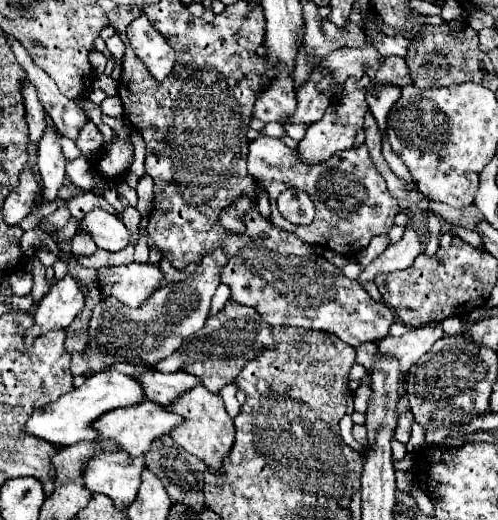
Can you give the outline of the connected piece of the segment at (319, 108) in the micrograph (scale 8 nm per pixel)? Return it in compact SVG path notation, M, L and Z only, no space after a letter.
M311 76L309 82L305 82L297 92L297 110L289 122L313 124L325 114L327 106L327 98L319 98L319 92L315 90L315 76Z

